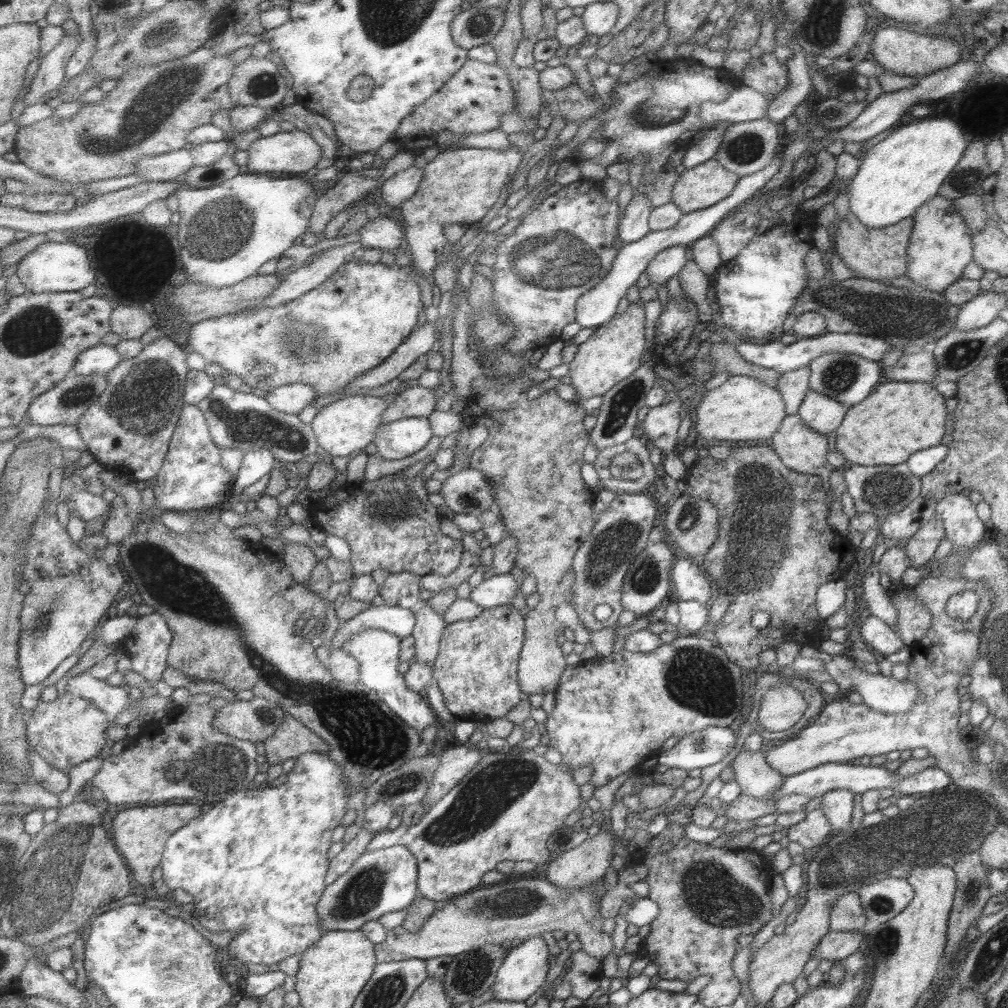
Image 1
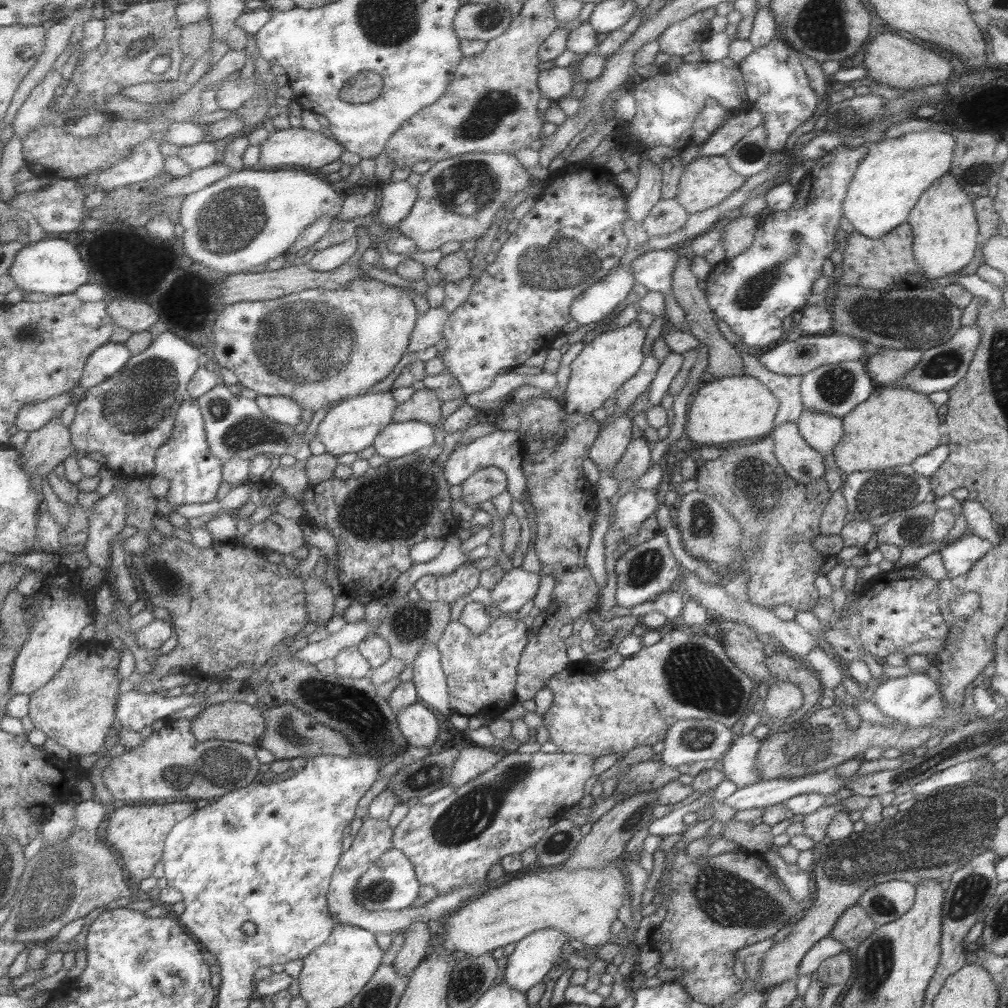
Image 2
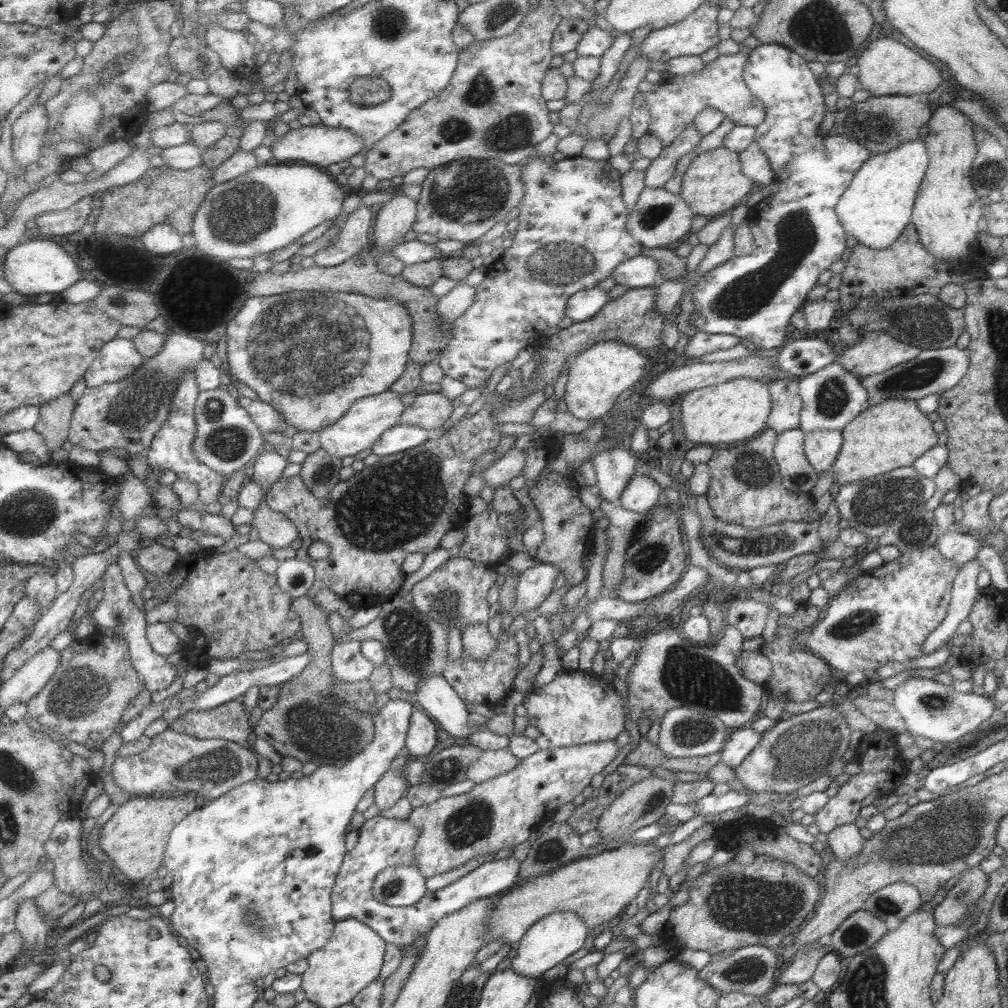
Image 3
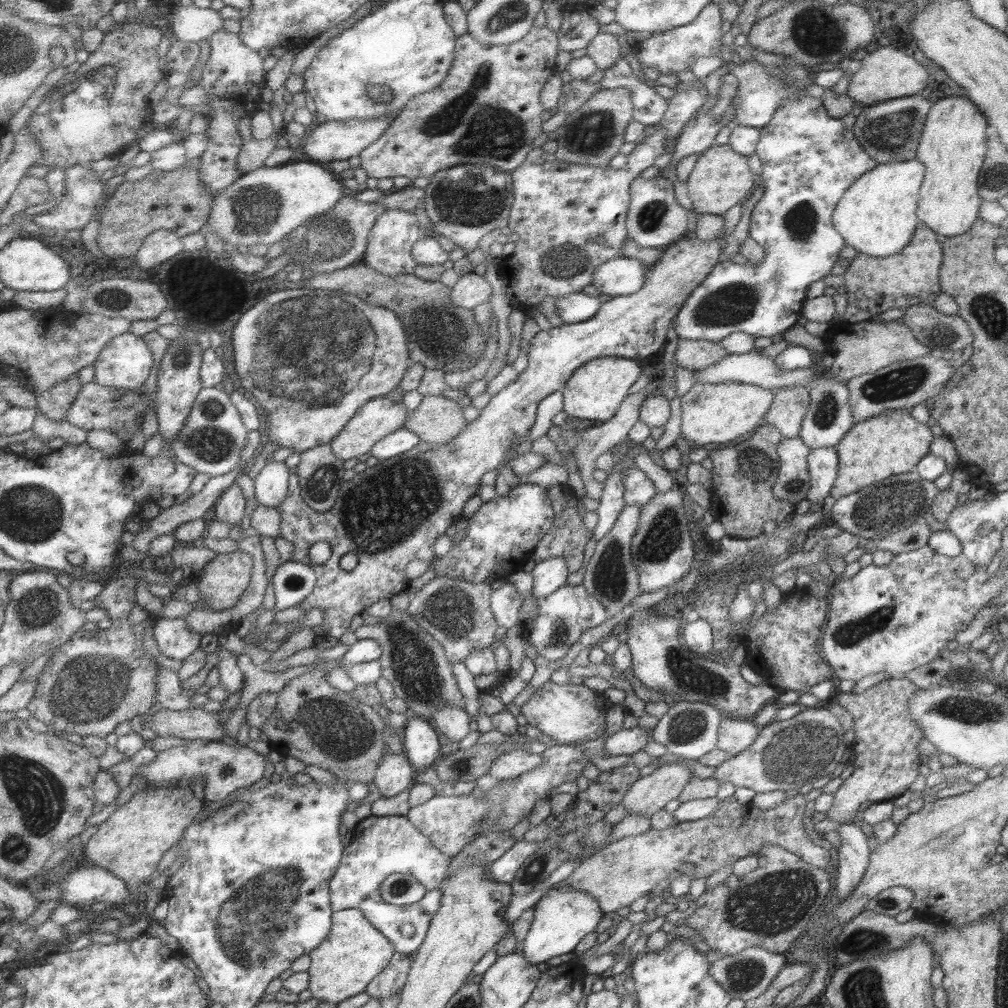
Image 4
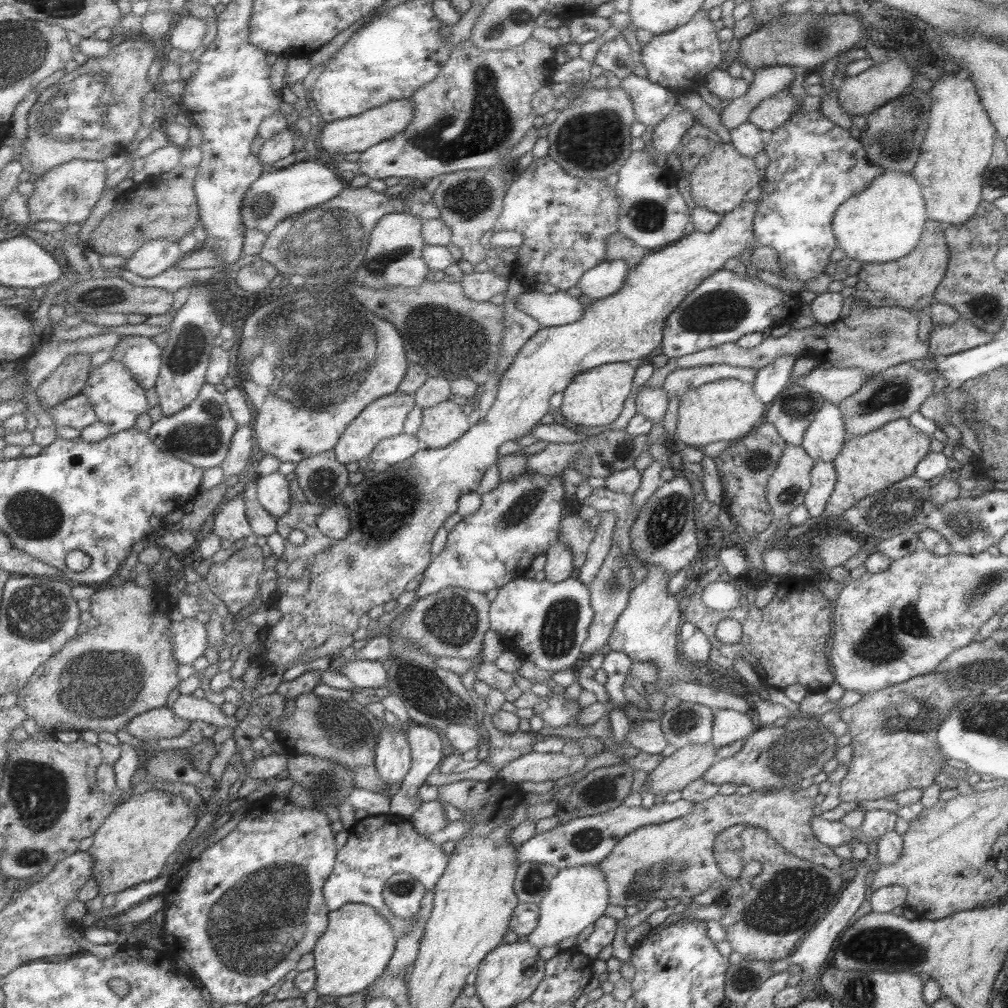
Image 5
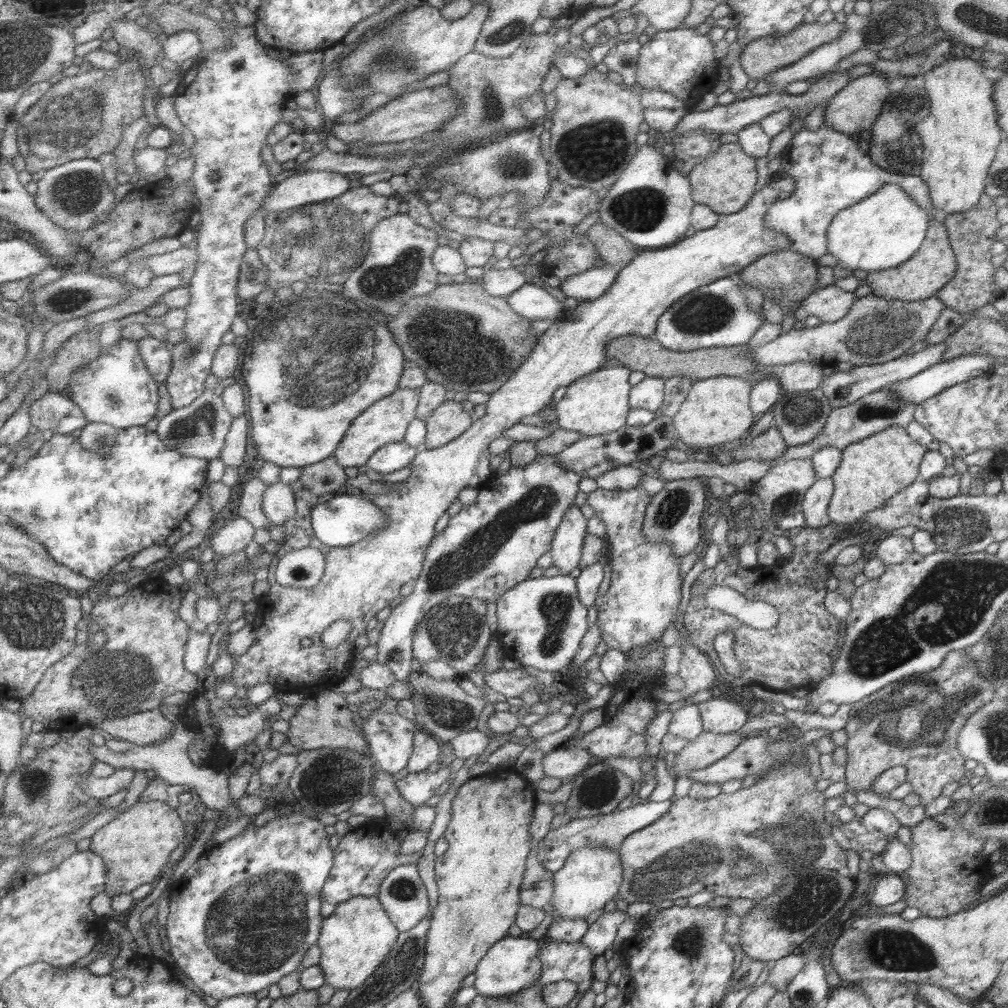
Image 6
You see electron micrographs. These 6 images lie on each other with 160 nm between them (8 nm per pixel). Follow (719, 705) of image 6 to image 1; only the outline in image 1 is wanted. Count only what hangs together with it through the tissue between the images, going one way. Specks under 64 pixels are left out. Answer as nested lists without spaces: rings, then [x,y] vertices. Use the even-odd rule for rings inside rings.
[[[741,749],[730,762],[733,779],[743,795],[771,801],[773,792],[785,781],[767,765],[764,750],[749,753]]]

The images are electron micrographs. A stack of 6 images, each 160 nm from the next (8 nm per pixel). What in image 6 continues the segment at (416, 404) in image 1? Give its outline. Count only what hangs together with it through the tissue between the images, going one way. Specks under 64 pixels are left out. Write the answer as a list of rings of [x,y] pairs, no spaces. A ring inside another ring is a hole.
[[[446,401],[424,419],[426,435],[422,447],[427,449],[440,447],[457,438],[470,427],[473,417],[463,411],[459,402]]]

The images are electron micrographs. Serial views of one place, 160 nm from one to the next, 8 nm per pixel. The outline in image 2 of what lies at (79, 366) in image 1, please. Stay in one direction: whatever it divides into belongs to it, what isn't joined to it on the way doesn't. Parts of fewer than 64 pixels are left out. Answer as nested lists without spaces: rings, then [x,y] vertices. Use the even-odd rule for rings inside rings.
[[[111,340],[101,345],[89,357],[80,383],[81,387],[89,390],[106,382],[117,374],[133,358],[133,355],[126,343]]]

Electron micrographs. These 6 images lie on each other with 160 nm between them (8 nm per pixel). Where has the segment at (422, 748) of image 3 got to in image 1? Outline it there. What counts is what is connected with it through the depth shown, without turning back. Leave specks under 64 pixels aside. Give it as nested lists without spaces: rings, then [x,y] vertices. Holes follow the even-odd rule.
[[[368,628],[360,630],[358,634],[346,640],[342,645],[344,651],[349,653],[358,662],[359,682],[377,693],[377,696],[405,723],[405,725],[417,731],[421,736],[421,731],[434,724],[436,716],[427,704],[422,692],[418,693],[408,690],[404,683],[403,675],[397,672],[398,652],[400,638],[385,632],[381,629]]]

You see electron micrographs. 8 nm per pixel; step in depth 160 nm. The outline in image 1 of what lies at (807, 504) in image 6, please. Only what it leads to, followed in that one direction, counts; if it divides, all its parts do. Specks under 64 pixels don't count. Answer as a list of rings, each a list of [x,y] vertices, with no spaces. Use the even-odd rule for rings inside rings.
[[[807,390],[797,413],[807,428],[826,435],[841,424],[846,409],[844,404]]]

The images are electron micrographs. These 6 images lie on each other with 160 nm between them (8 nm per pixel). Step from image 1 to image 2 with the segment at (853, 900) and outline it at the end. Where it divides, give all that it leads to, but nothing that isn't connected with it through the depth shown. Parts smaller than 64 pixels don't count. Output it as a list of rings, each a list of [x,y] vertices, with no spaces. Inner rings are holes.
[[[857,904],[845,909],[835,921],[829,936],[852,952],[876,927],[871,917]]]

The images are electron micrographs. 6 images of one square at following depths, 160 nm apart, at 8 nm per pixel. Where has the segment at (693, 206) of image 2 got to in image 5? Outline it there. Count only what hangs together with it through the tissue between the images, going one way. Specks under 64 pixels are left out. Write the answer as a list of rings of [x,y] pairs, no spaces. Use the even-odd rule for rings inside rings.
[[[730,142],[714,144],[711,152],[700,158],[689,176],[690,196],[696,206],[717,214],[731,212],[743,202],[743,196],[763,179],[763,170],[754,165],[754,157],[739,154]]]

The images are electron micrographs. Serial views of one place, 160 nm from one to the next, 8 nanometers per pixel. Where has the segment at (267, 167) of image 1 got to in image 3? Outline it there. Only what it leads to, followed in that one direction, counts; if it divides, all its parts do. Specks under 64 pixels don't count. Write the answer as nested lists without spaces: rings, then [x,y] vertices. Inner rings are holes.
[[[323,124],[302,126],[299,129],[289,129],[281,137],[276,137],[270,151],[272,157],[279,162],[289,162],[289,160],[301,160],[307,162],[307,165],[317,165],[326,167],[328,164],[335,164],[341,160],[351,158],[353,154],[361,152],[362,140],[354,132],[347,131],[344,128],[333,128]]]

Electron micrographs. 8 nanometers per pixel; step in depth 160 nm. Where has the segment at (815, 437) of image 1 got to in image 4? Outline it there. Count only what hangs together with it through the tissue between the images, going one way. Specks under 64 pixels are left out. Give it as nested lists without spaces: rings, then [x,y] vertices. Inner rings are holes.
[[[782,438],[777,445],[778,475],[772,484],[772,495],[776,500],[787,500],[793,504],[806,498],[809,490],[807,448],[803,441],[795,438]]]

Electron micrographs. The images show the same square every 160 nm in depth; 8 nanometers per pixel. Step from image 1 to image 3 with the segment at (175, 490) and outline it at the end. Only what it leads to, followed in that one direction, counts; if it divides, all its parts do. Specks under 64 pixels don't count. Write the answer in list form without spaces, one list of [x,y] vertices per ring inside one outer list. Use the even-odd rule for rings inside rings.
[[[187,371],[180,376],[181,384],[177,388],[177,394],[173,398],[170,407],[170,417],[161,430],[157,432],[155,440],[147,453],[148,462],[154,470],[162,473],[166,470],[173,471],[178,478],[190,480],[199,486],[200,500],[203,504],[213,504],[219,500],[227,476],[217,472],[201,460],[197,460],[196,452],[193,452],[193,443],[197,434],[196,406],[202,391],[197,382],[196,371]]]

